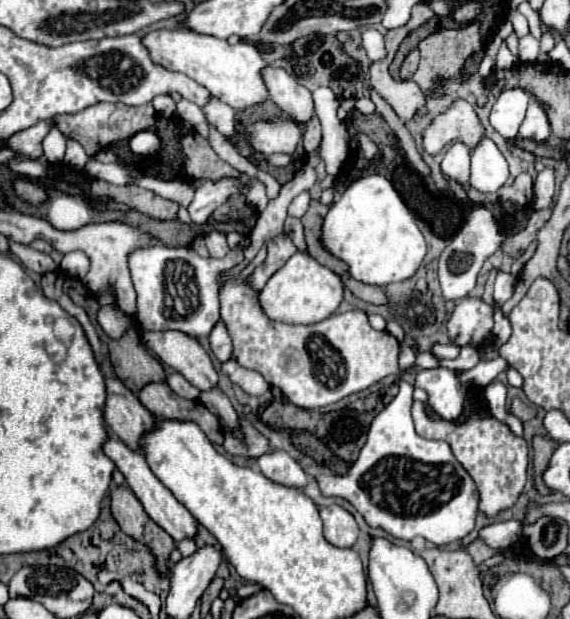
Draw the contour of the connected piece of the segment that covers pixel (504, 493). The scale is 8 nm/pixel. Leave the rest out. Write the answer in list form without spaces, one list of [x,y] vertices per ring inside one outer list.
[[[414,402],[412,416],[416,424],[416,432],[430,440],[444,440],[450,444],[456,460],[468,470],[472,480],[480,490],[480,512],[486,516],[496,516],[498,512],[512,508],[520,492],[526,484],[526,468],[528,468],[528,442],[524,436],[512,434],[512,430],[496,420],[494,416],[478,416],[474,414],[464,424],[448,422],[440,418],[428,416],[422,402]]]

